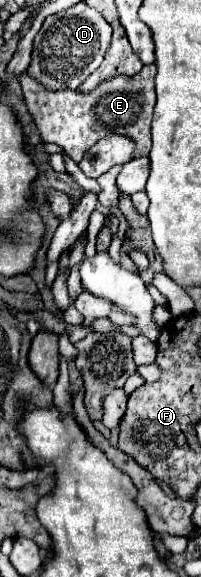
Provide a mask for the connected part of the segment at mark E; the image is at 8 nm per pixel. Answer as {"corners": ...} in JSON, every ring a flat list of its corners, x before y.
{"corners":[[150,64,144,66,136,76,114,78,106,84,100,84,100,88,90,94,80,94,78,90,46,92,46,88,36,86,30,76,20,76,18,82,22,84,28,112,32,114,42,140,58,144,74,162,80,162,82,156,94,146,94,142,110,134,126,134,134,138,138,144,136,156,148,156,146,148,150,148,150,122,156,104,154,74,156,66]]}

